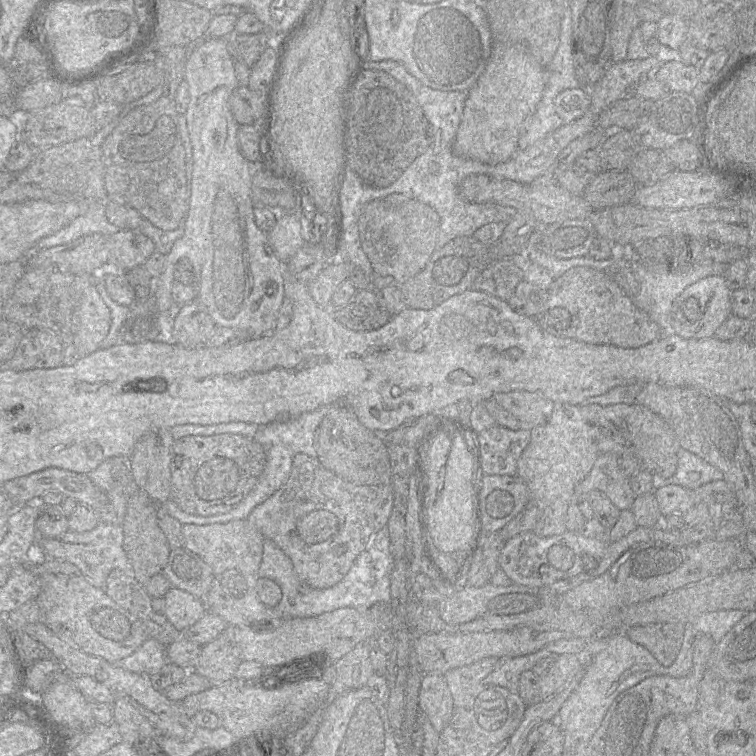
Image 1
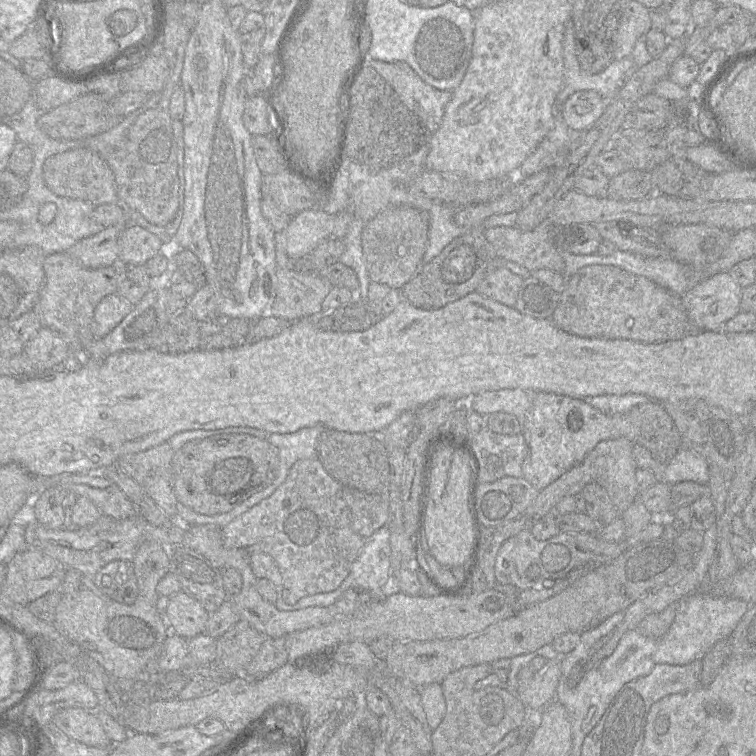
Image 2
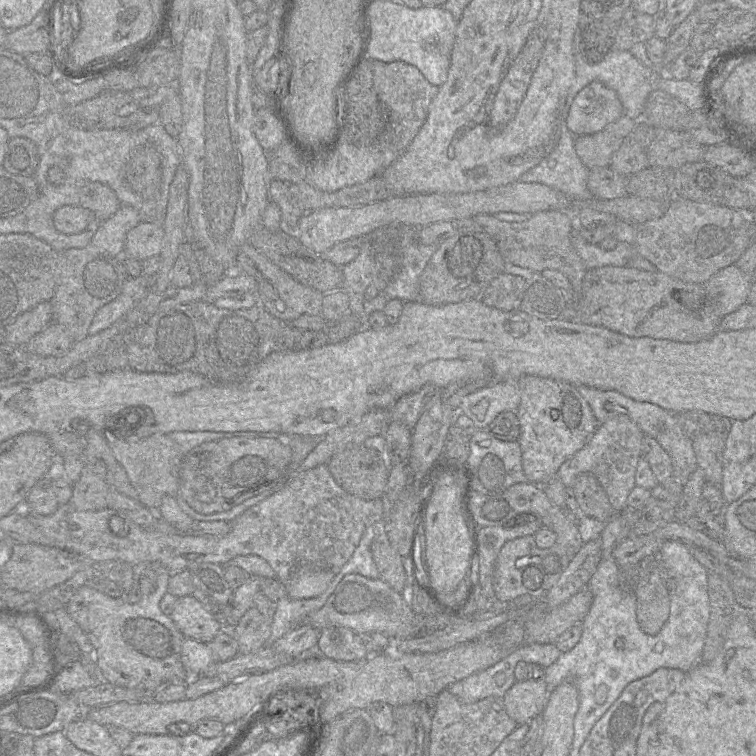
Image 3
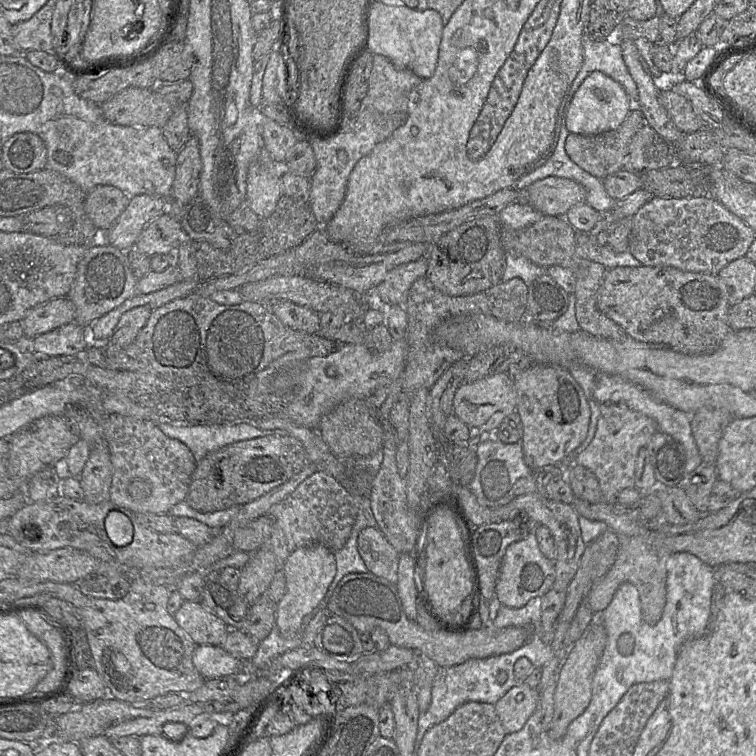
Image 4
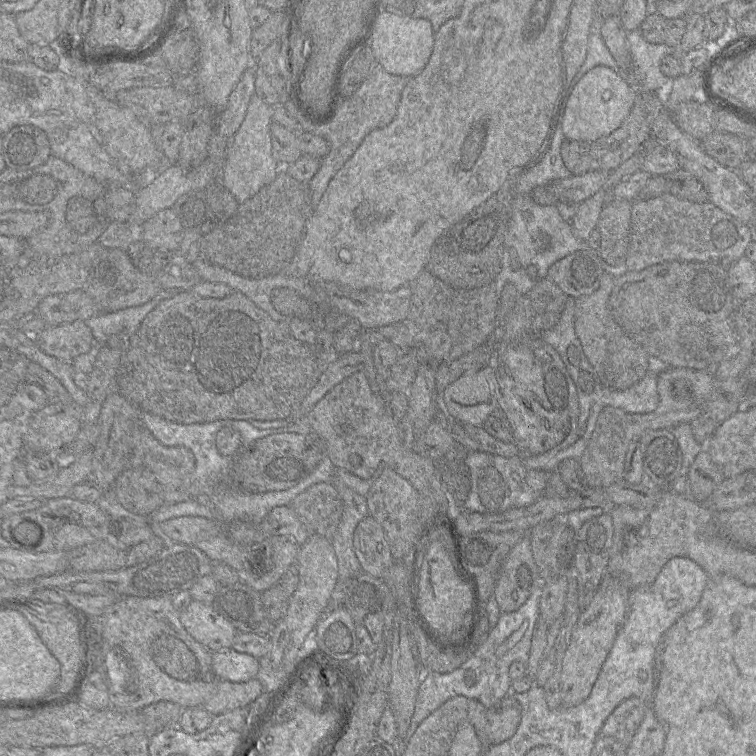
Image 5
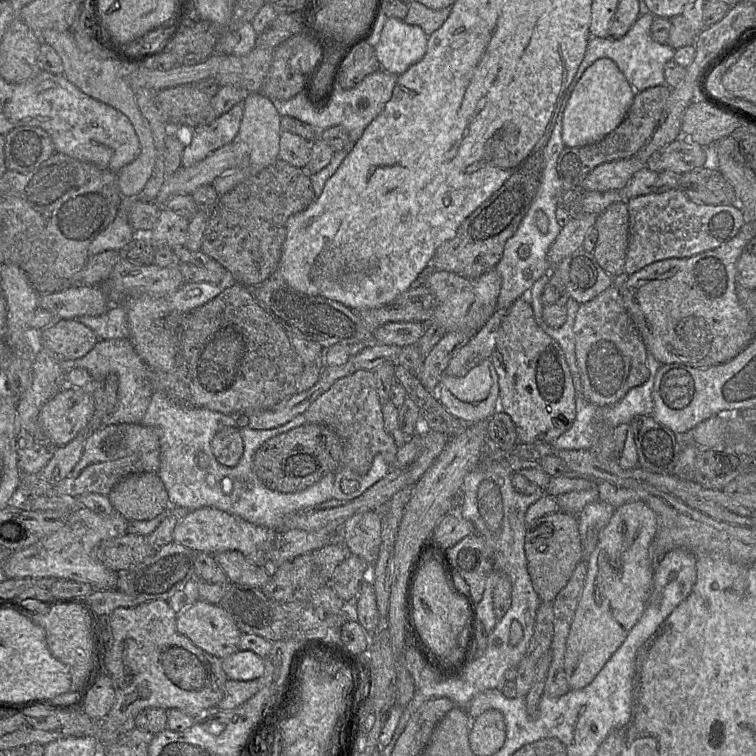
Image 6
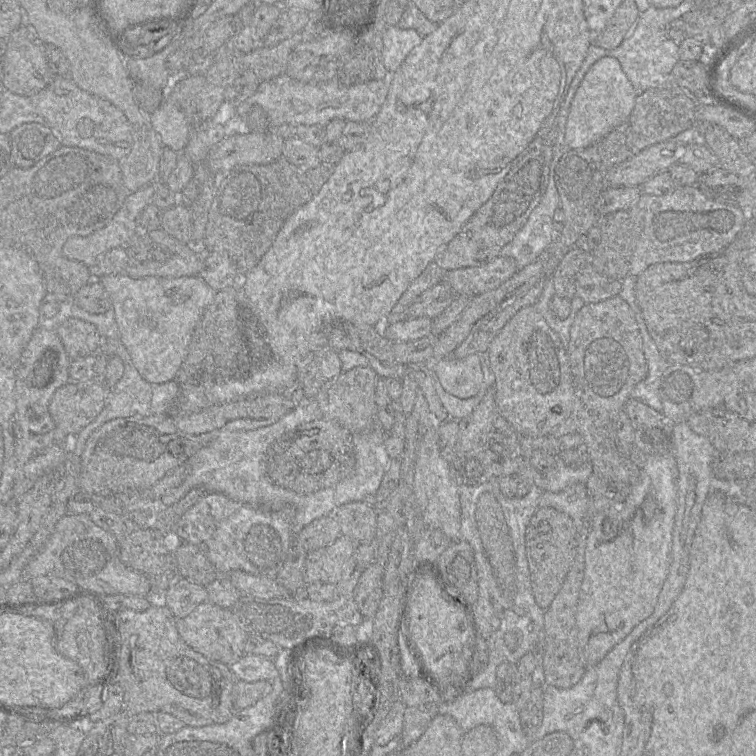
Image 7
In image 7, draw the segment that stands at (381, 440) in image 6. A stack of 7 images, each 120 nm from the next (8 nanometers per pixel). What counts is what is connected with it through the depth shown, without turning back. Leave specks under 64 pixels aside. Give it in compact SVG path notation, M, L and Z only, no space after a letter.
M359 366L325 381L314 398L322 412L322 419L336 421L352 434L364 433L374 428L377 421L375 392L378 378L370 366Z

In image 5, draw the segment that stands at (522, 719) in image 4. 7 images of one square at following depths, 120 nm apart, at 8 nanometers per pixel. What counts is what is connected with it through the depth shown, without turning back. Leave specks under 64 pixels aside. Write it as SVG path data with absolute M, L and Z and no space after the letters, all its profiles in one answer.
M506 696L487 709L488 745L510 739L521 721L522 707L513 696Z

